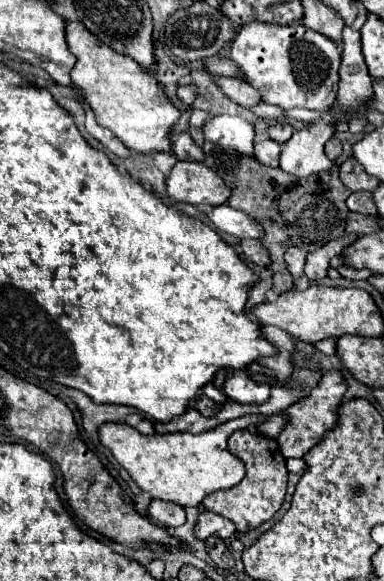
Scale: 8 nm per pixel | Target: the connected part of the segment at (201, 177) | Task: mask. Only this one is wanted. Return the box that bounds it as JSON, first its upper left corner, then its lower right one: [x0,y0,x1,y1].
[165,161,229,205]

